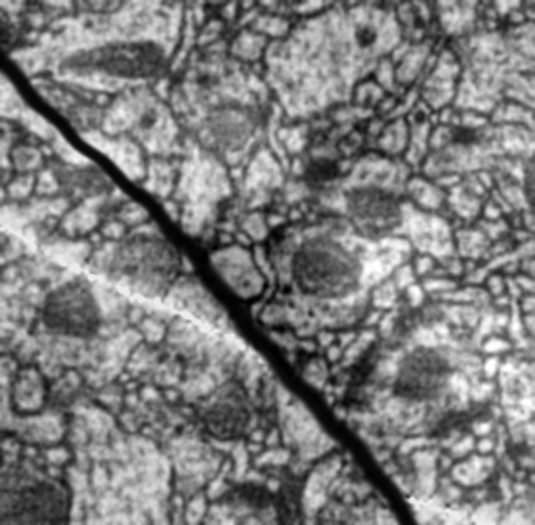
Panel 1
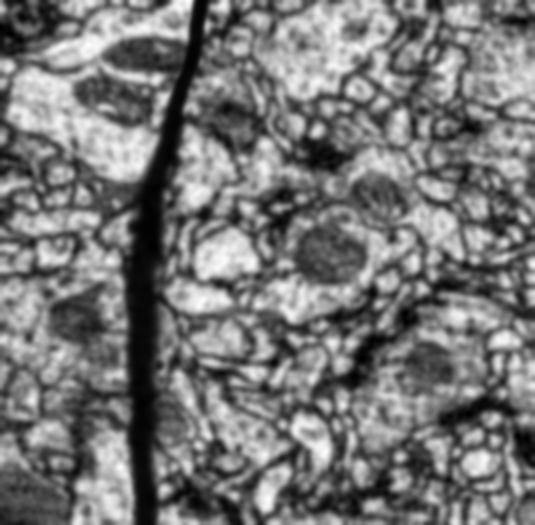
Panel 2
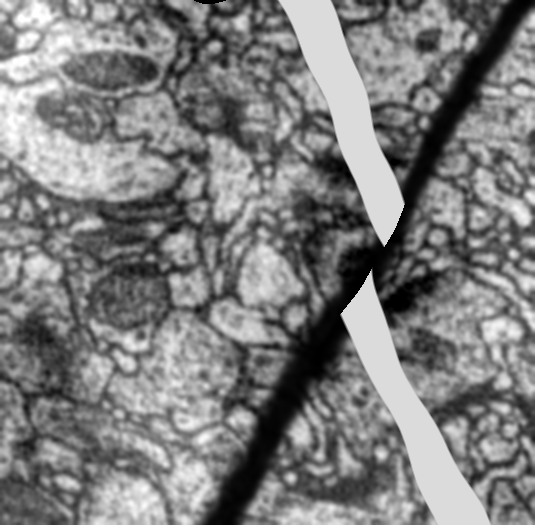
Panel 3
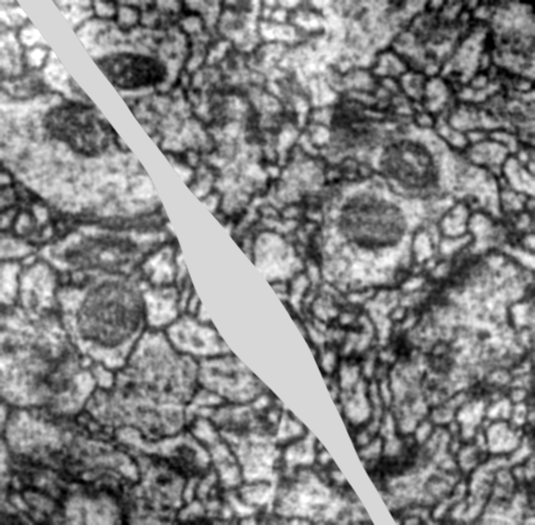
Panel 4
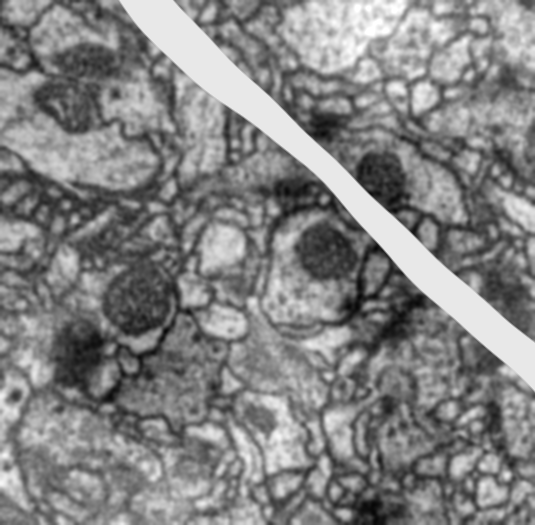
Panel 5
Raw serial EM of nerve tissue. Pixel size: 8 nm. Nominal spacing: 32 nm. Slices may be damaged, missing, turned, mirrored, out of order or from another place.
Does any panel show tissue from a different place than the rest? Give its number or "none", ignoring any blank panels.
none

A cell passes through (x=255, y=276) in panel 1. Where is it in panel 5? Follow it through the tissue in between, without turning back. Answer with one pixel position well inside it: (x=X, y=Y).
(x=220, y=245)

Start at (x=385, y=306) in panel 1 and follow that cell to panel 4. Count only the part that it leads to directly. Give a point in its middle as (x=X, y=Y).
(x=427, y=245)

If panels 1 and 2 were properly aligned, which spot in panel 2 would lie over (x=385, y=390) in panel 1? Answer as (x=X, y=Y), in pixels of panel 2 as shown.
(x=390, y=379)

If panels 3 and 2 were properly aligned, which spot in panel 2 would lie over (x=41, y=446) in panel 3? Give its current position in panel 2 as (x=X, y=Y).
(x=46, y=432)

